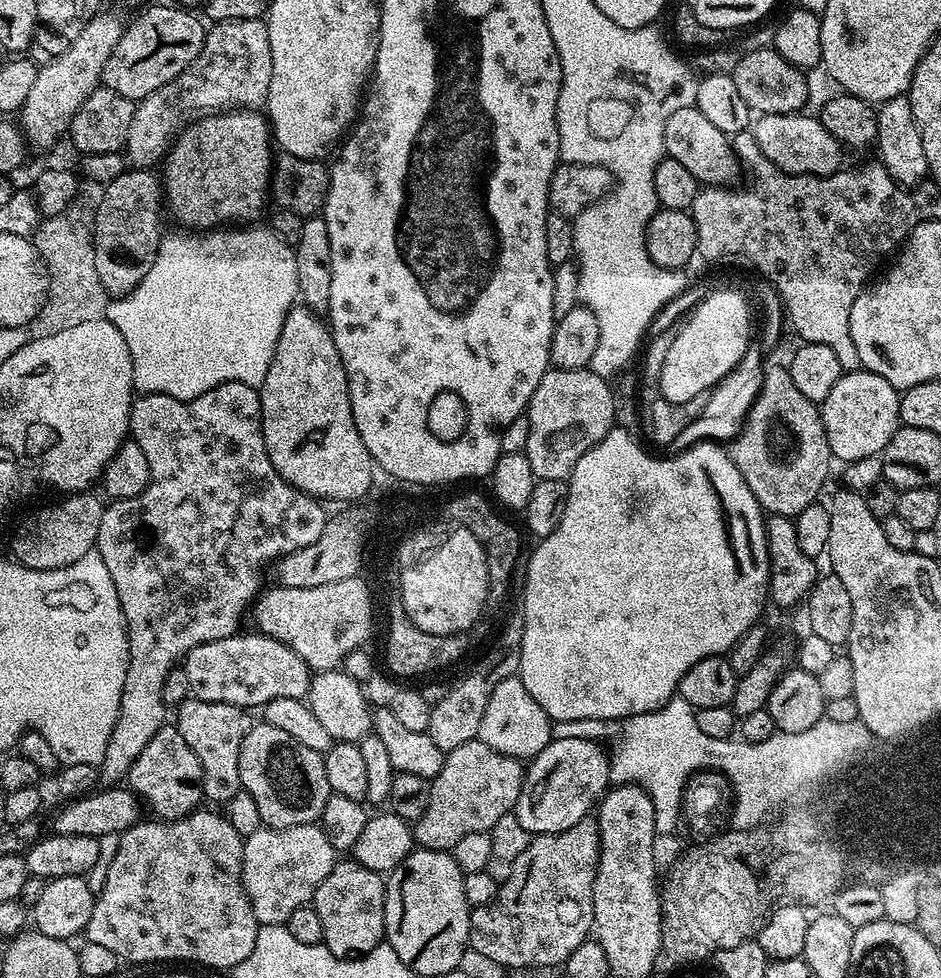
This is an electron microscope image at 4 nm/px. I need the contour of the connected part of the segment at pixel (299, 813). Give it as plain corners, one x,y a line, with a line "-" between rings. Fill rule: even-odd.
265,722
253,723
238,754
238,774
243,791
258,802
261,821
270,828
315,824
321,819
330,795
324,756
310,750
285,731

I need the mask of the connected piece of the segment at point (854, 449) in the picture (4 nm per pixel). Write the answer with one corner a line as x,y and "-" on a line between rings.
867,370
844,372
834,382
834,390
826,394
820,408
820,417
826,430
828,448
837,461
851,462
879,456
890,438
901,427
901,393
886,378

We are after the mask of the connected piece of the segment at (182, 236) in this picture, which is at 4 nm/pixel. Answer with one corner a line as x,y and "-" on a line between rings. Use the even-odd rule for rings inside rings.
232,226
227,230
208,230
203,234
196,230
180,230
177,236
165,235
160,242
160,253
156,255
154,266
150,266
146,278
138,282
138,286
129,296
121,296
109,303
106,319
118,326
118,330
122,330
122,338
126,338
126,346
132,359
132,387
137,393
166,394
170,398
193,400
230,382
240,382
259,389
260,383
266,378
266,370
270,370
270,362
274,358
286,314
297,303
300,291
295,247
287,244
271,227
256,227
260,226

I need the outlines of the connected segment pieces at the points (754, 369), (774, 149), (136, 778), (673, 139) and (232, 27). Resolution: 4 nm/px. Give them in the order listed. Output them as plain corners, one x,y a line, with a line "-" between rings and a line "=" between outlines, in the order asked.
750,346
746,350
746,354
739,360
738,366
726,378
720,380
707,395
707,404
700,412
699,418
695,419
690,426
678,434
678,437
670,445
673,451
687,451
697,443
726,442
733,439
739,432
744,418
748,415
749,409
752,408
752,404
761,390
764,369
761,352
763,349
756,347
758,346
=
800,112
757,115
750,131
762,154
791,176
833,176
841,171
845,149
815,115
804,115
=
175,726
160,728
158,734
150,738
146,750
138,754
138,762
130,766
126,784
157,820
181,820
197,811
204,800
202,762
198,762
194,750
186,746
186,738
182,738
=
693,106
674,110
664,131
664,151
671,159
682,162
690,174
704,186
732,186
737,183
736,175
742,172
742,165
732,149
731,139
718,126
712,125
699,110
=
262,19
224,20
211,25
205,33
202,52
190,67
178,74
154,94
147,95
136,104
133,121
130,122
124,155
133,168
151,169
167,155
172,139
189,123
202,115
229,110
258,110
266,103
273,74
273,58
270,53
269,30

